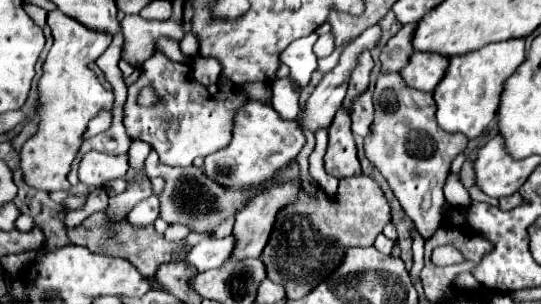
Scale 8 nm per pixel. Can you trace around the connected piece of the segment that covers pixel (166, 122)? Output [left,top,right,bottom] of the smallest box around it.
[124,52,248,166]

